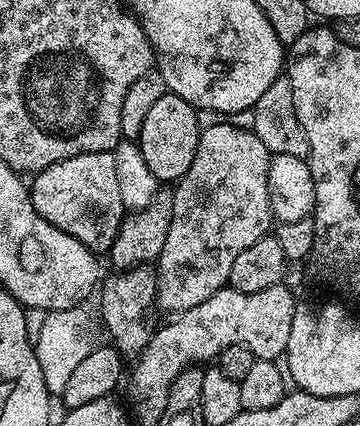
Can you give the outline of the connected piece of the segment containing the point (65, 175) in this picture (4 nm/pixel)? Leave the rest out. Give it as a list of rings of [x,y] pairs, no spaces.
[[[97,151],[96,153],[80,153],[76,157],[68,157],[64,161],[56,161],[56,165],[48,165],[33,176],[34,184],[29,184],[30,200],[44,217],[56,229],[76,237],[80,245],[95,253],[109,252],[116,241],[118,230],[127,214],[127,209],[120,201],[120,185],[116,178],[116,161],[113,151]]]

